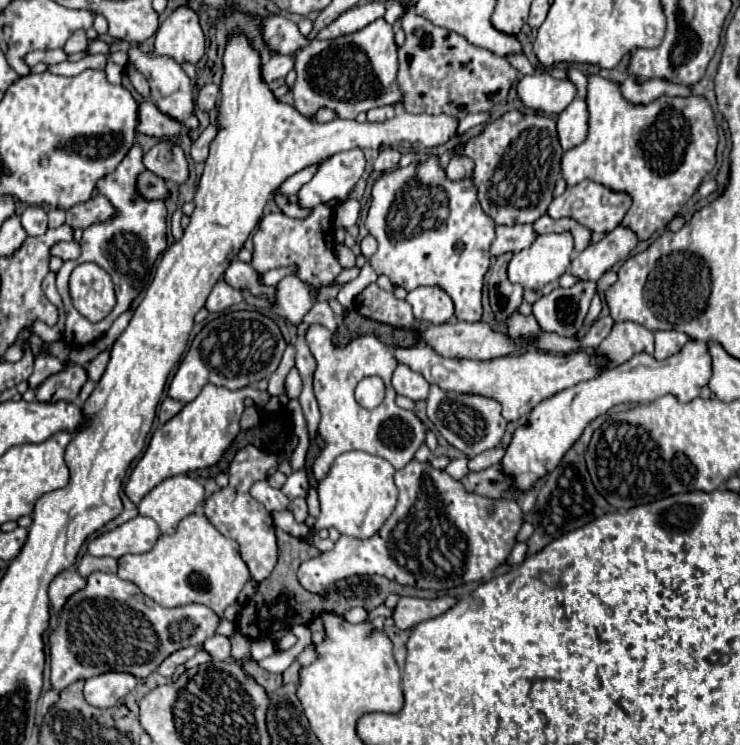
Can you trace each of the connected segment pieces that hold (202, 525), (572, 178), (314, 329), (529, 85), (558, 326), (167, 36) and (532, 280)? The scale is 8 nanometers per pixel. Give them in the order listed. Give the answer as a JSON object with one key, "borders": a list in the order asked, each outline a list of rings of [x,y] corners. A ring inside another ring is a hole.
{"borders":[[[[192,513],[180,521],[174,535],[160,535],[152,551],[120,557],[118,577],[136,583],[146,597],[162,607],[202,603],[222,619],[224,609],[236,603],[250,571],[240,557],[238,543],[224,537],[204,513]]],[[[588,75],[588,135],[586,139],[564,151],[562,155],[562,177],[566,185],[576,185],[578,181],[590,179],[602,183],[614,191],[632,195],[632,207],[628,209],[622,225],[634,229],[638,239],[648,239],[658,229],[682,209],[682,205],[696,193],[704,175],[712,171],[716,163],[716,143],[718,131],[712,109],[704,97],[660,97],[650,105],[632,105],[622,99],[618,83],[602,79],[600,75]]],[[[312,325],[306,333],[306,341],[316,359],[314,395],[322,413],[320,437],[326,443],[314,461],[316,479],[322,479],[326,475],[326,469],[340,453],[354,449],[378,455],[390,461],[396,469],[402,469],[406,463],[410,463],[418,447],[426,443],[426,425],[412,411],[406,411],[396,405],[396,393],[390,385],[390,379],[398,363],[394,361],[390,349],[382,345],[374,335],[364,335],[352,339],[344,347],[338,347],[332,343],[332,333],[322,325]],[[368,375],[378,375],[386,385],[386,397],[374,411],[360,407],[354,399],[354,389],[358,381]]],[[[548,73],[520,77],[516,91],[526,107],[548,115],[562,113],[576,97],[576,87],[570,79],[554,79]]],[[[580,281],[570,289],[558,287],[532,305],[532,315],[544,331],[576,339],[594,295],[596,281]]],[[[180,5],[158,27],[152,55],[168,55],[178,63],[198,63],[204,55],[204,41],[198,13],[188,5]]],[[[570,231],[538,235],[536,241],[528,249],[522,249],[520,253],[514,253],[512,261],[508,263],[508,277],[510,277],[512,283],[522,285],[524,289],[540,289],[546,283],[552,283],[552,281],[560,279],[560,275],[570,265],[572,251],[574,251],[574,237],[572,237]]]]}

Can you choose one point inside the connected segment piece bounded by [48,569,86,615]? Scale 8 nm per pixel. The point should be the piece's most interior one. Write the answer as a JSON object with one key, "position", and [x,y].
{"position":[67,583]}

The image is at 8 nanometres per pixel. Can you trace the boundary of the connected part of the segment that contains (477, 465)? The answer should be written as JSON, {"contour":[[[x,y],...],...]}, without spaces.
{"contour":[[[502,447],[484,451],[484,453],[480,453],[480,455],[476,455],[476,457],[472,457],[472,459],[468,461],[468,469],[470,469],[470,471],[482,471],[482,469],[488,469],[488,467],[496,465],[496,463],[502,459],[502,453],[504,453]]]}

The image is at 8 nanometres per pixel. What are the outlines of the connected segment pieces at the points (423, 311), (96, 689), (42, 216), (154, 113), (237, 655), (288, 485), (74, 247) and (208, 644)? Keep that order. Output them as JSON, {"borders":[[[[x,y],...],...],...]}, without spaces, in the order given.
{"borders":[[[[418,287],[408,293],[406,301],[410,303],[416,319],[426,323],[446,323],[454,315],[452,299],[446,295],[446,291],[438,287]]],[[[102,673],[98,677],[86,679],[84,685],[84,697],[94,707],[110,707],[116,705],[118,699],[122,699],[126,693],[130,693],[136,685],[136,677],[130,673]]],[[[28,207],[22,213],[20,221],[22,221],[24,231],[30,237],[40,237],[40,235],[46,233],[46,223],[48,221],[46,221],[46,209],[42,209],[42,207]]],[[[152,101],[140,103],[140,125],[138,131],[152,137],[178,137],[184,127],[180,121],[164,115]]],[[[234,633],[232,635],[232,659],[242,665],[246,655],[248,655],[248,639],[242,637],[240,633]]],[[[300,471],[300,473],[292,473],[286,483],[284,483],[284,491],[288,495],[292,495],[292,487],[308,487],[308,479],[306,479],[306,471]]],[[[68,241],[68,243],[56,243],[56,245],[50,249],[50,255],[60,257],[62,261],[74,259],[74,257],[78,257],[78,253],[80,253],[80,249],[78,249],[78,243],[76,243],[76,241]]],[[[214,635],[208,641],[204,641],[204,649],[214,655],[214,659],[226,661],[230,657],[230,639],[222,635]]]]}

